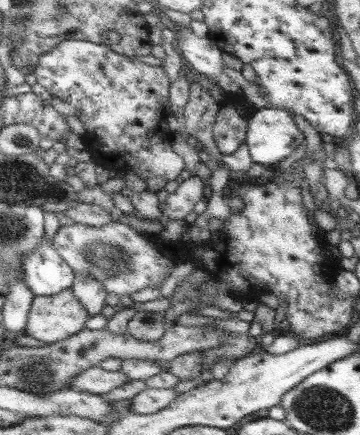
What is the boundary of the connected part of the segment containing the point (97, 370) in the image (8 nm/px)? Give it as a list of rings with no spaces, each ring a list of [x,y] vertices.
[[[92,366],[92,368],[82,370],[80,374],[74,374],[68,384],[78,392],[102,396],[128,381],[128,377],[120,373],[119,370],[108,372],[99,366]]]

